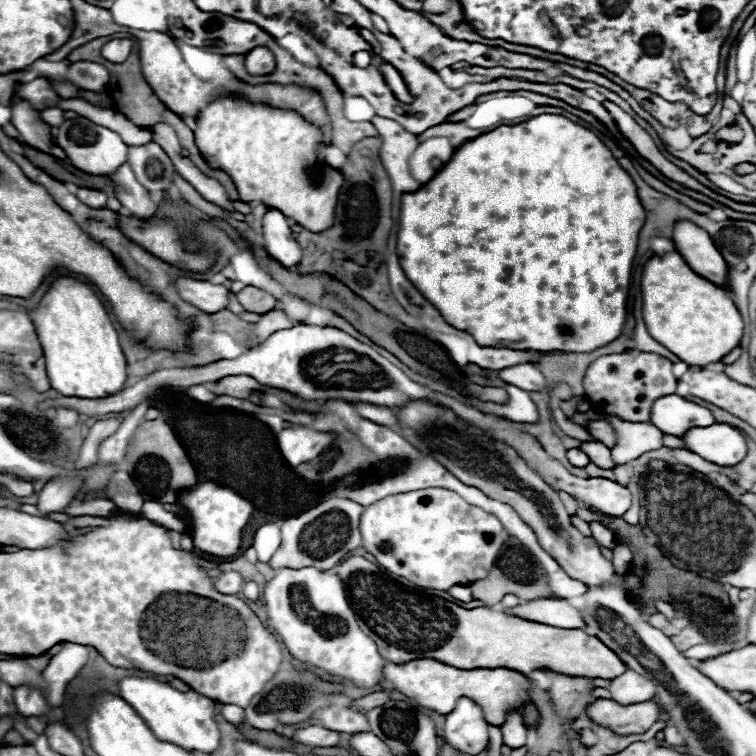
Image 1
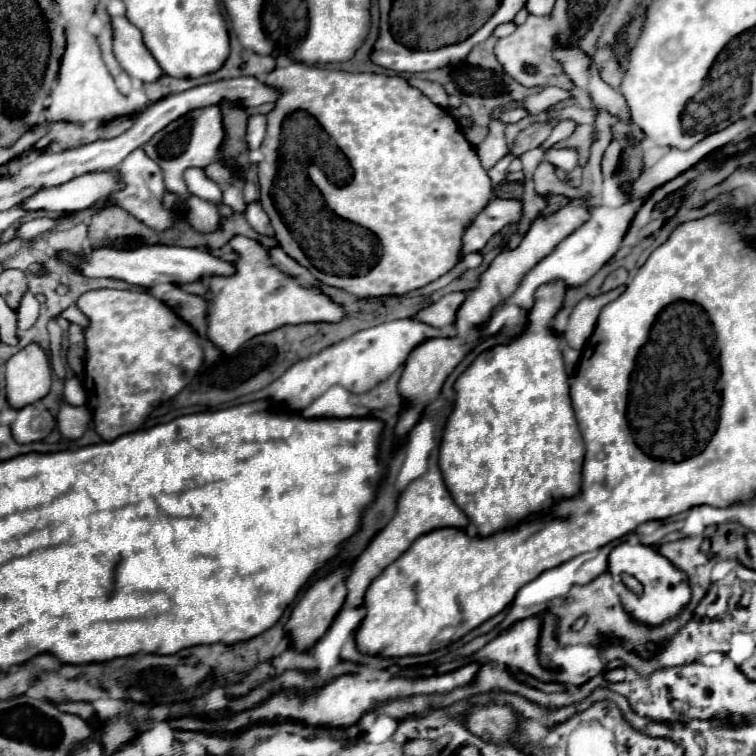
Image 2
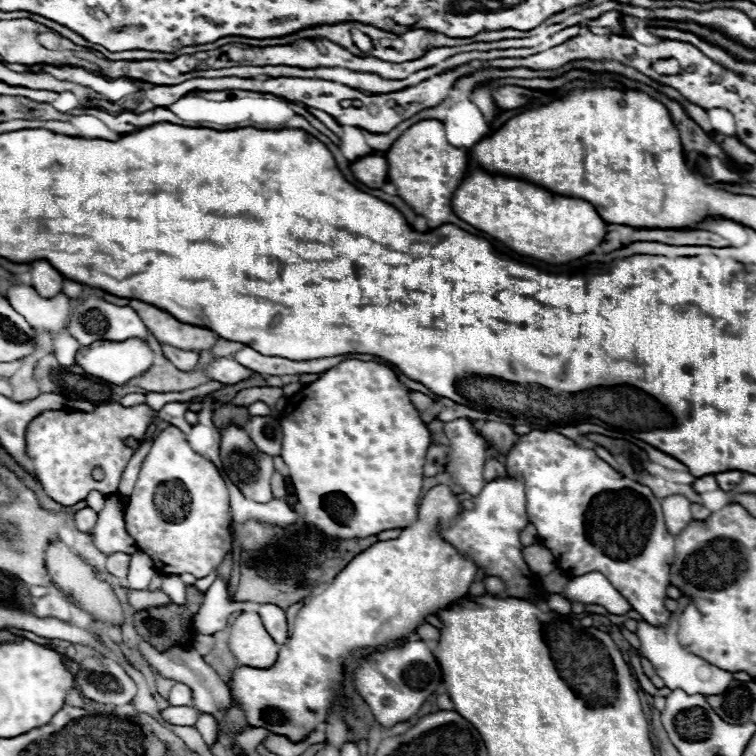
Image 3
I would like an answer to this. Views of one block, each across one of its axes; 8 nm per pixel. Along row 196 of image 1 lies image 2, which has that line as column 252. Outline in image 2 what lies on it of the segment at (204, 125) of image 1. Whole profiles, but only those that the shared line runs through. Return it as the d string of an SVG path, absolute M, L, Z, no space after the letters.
M238 236L230 246L238 254L234 276L210 278L210 310L208 310L208 338L224 354L234 354L244 342L258 334L272 332L286 324L304 322L338 322L344 318L344 310L328 296L314 288L304 288L290 280L290 274L282 272L270 262L268 250L256 240Z

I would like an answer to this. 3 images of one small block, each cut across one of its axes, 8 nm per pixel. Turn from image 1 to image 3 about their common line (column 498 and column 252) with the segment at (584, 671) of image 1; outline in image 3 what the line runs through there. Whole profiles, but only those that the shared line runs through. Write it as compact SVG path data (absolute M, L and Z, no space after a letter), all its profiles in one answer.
M244 612L232 626L230 650L240 666L268 668L276 662L280 644L270 638L256 612Z

